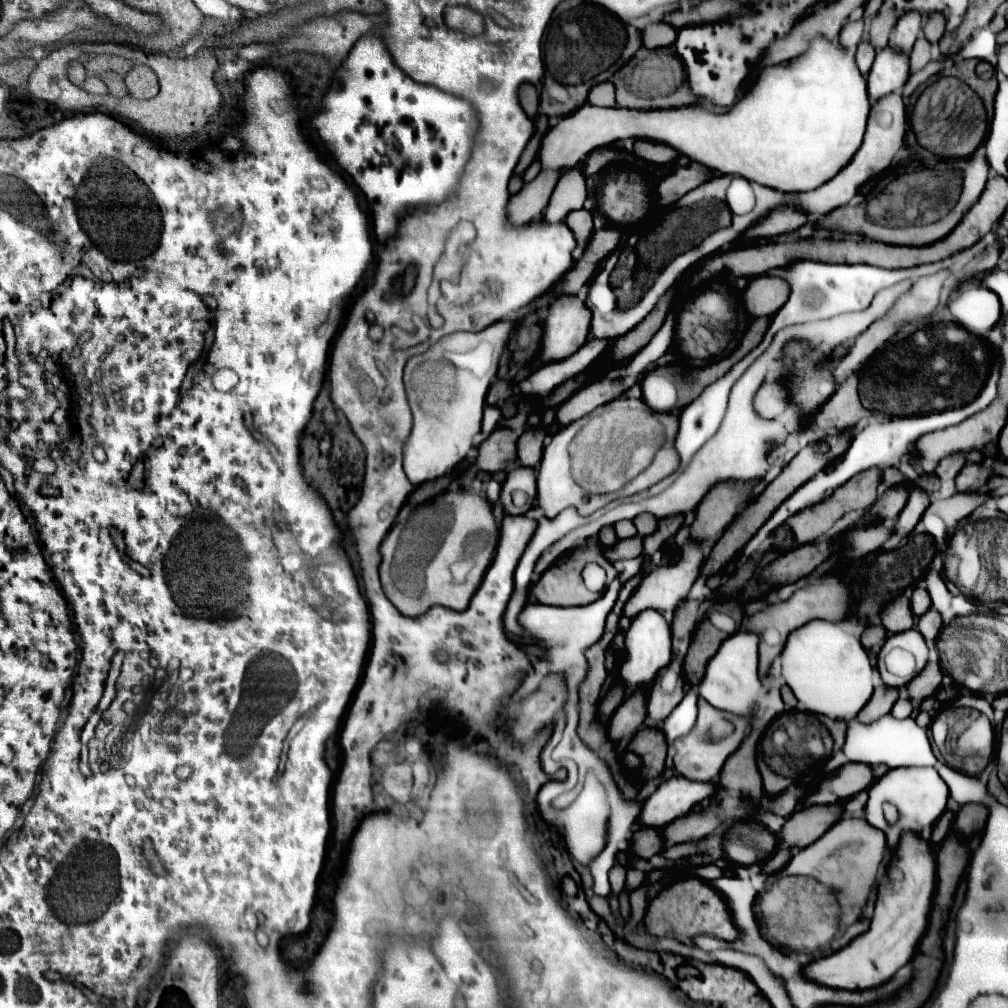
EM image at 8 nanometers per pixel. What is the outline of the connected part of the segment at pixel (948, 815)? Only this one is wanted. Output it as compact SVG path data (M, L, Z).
M944 811L942 817L936 821L934 829L932 829L932 837L930 837L930 845L936 847L944 841L944 837L950 833L952 829L952 819L954 819L954 813L952 811Z

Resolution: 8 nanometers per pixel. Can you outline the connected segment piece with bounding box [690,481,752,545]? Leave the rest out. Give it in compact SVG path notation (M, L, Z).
M728 481L716 485L698 505L696 519L690 525L690 537L700 545L710 545L736 517L740 503L752 497L752 487L744 483Z

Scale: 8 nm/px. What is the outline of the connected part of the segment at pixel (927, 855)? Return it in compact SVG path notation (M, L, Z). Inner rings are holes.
M906 833L890 865L896 867L900 873L888 873L882 881L882 887L878 887L878 905L874 907L870 929L830 957L808 963L802 969L802 975L806 979L832 989L864 991L882 985L910 961L914 947L920 941L928 923L928 911L936 887L936 863L932 859L930 845L920 837Z

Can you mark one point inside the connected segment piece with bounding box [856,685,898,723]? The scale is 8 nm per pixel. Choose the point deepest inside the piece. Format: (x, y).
(880, 703)

